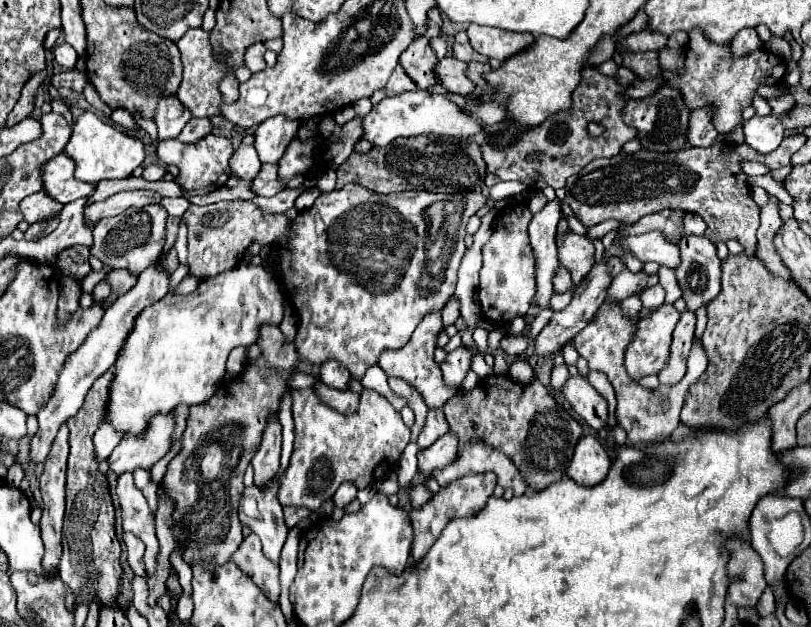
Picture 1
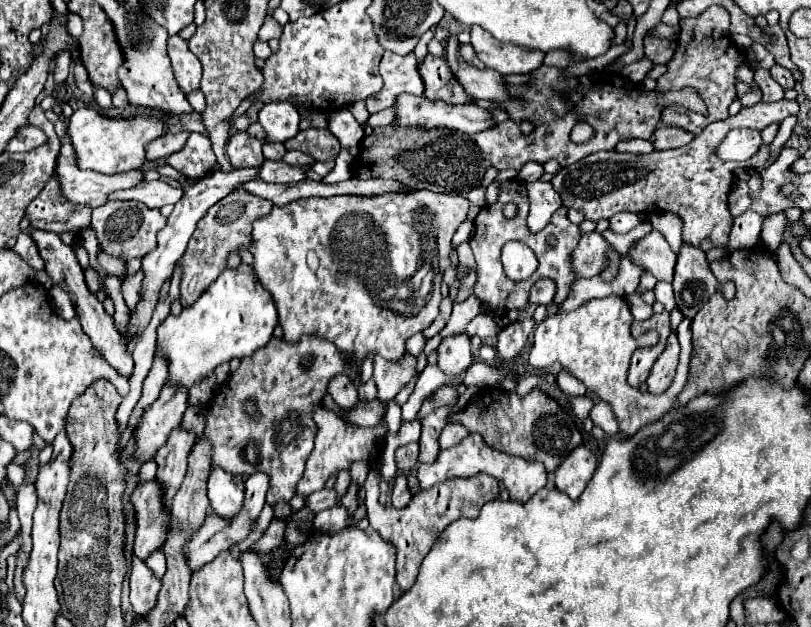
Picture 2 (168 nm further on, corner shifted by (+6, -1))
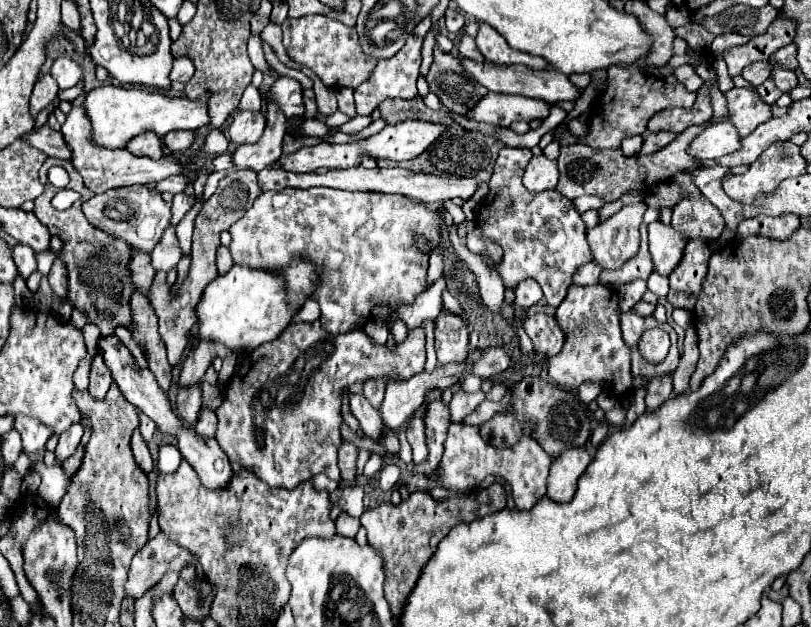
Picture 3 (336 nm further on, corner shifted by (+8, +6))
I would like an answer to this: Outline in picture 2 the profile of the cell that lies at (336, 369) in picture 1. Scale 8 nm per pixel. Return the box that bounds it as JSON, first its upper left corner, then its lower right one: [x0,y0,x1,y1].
[328,375,358,411]

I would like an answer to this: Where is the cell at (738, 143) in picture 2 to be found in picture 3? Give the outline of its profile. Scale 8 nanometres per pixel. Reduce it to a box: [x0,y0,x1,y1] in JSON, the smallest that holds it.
[690,122,742,160]

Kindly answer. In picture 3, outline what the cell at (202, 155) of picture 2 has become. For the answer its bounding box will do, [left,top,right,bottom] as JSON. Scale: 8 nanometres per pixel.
[164,130,194,152]

